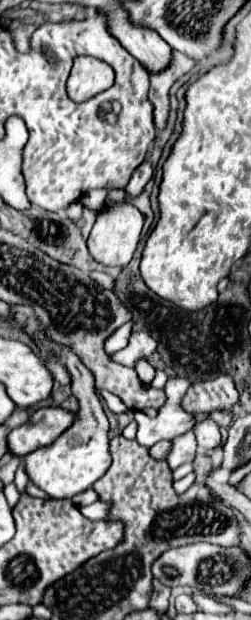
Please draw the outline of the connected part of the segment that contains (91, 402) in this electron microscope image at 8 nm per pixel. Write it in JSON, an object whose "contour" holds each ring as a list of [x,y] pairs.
{"contour":[[[62,346],[62,356],[66,368],[72,374],[72,394],[80,402],[78,420],[54,440],[50,446],[38,448],[24,458],[24,468],[28,478],[42,488],[50,498],[72,498],[86,488],[90,488],[96,480],[100,480],[110,468],[110,452],[108,452],[108,418],[102,410],[102,404],[94,392],[94,374],[82,364],[82,360],[72,352],[72,348]]]}

